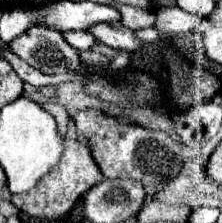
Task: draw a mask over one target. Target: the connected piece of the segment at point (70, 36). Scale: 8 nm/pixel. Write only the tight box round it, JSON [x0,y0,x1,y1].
[64,31,96,51]

